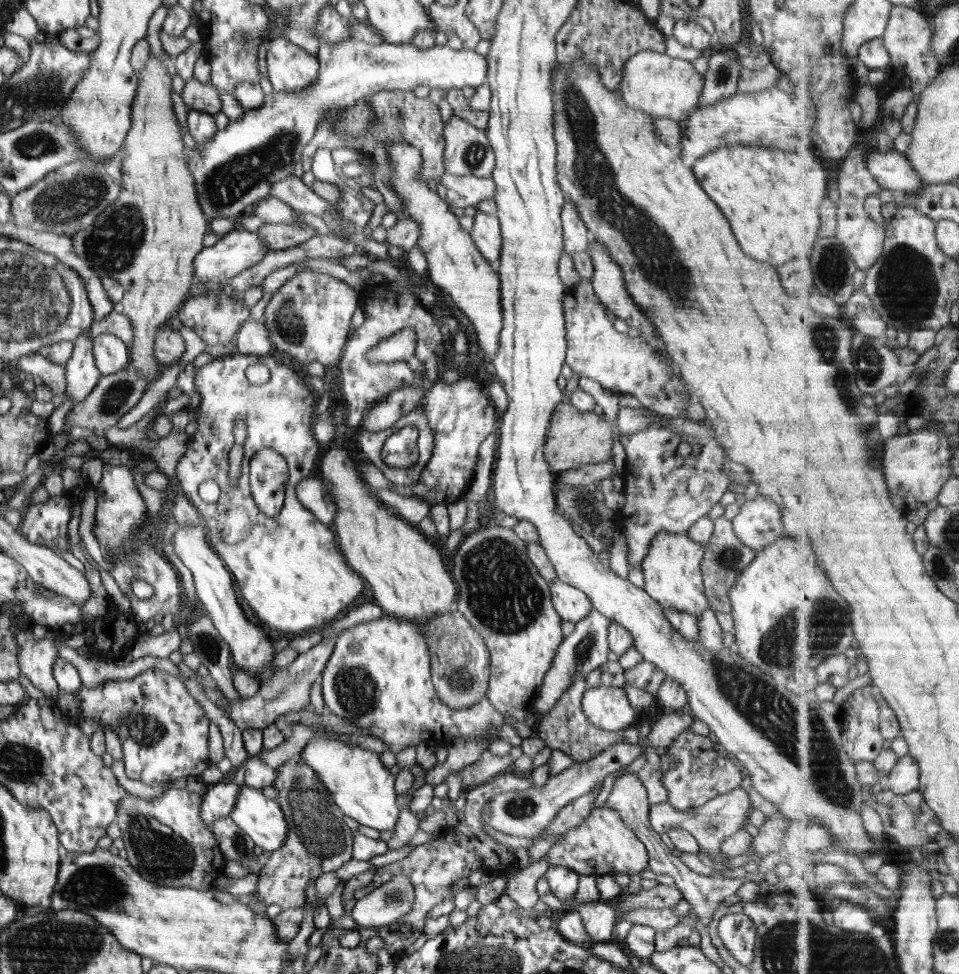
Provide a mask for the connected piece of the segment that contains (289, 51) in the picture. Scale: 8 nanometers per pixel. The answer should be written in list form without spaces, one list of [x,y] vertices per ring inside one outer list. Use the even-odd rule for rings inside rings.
[[[270,36],[266,45],[266,70],[274,91],[294,94],[310,88],[318,80],[317,55],[310,55],[286,36]]]

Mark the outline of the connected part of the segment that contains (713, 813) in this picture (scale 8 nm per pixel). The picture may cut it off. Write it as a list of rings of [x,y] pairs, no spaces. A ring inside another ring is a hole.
[[[738,786],[733,792],[718,795],[716,798],[709,800],[706,804],[694,807],[685,811],[678,810],[669,804],[658,804],[650,809],[650,826],[658,834],[664,834],[666,830],[673,828],[682,828],[690,832],[698,841],[700,847],[706,850],[706,854],[711,859],[718,851],[721,850],[722,841],[738,833],[746,824],[746,811],[752,805],[750,794],[742,787]]]

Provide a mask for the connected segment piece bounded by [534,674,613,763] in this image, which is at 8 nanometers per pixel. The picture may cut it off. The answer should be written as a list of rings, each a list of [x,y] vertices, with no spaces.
[[[575,674],[574,681],[570,683],[564,694],[558,699],[553,709],[544,717],[540,718],[540,727],[534,730],[534,734],[545,742],[545,746],[554,750],[562,750],[574,758],[574,763],[593,759],[606,750],[613,742],[613,734],[592,724],[582,710],[581,700],[586,690],[586,677]]]

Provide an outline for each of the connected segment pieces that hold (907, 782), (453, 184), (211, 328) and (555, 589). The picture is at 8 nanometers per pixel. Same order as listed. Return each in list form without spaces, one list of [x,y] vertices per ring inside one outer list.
[[[912,754],[904,755],[889,774],[889,788],[898,794],[910,794],[921,787],[922,775],[923,768],[919,759]]]
[[[445,172],[438,180],[438,195],[452,210],[476,208],[480,202],[494,199],[495,186],[492,177],[456,176]]]
[[[229,292],[192,296],[178,312],[180,320],[209,345],[232,342],[240,325],[250,316],[242,296],[237,303],[230,301]]]
[[[558,578],[549,582],[549,587],[552,605],[562,621],[577,623],[593,610],[592,602],[584,592],[561,582]]]

